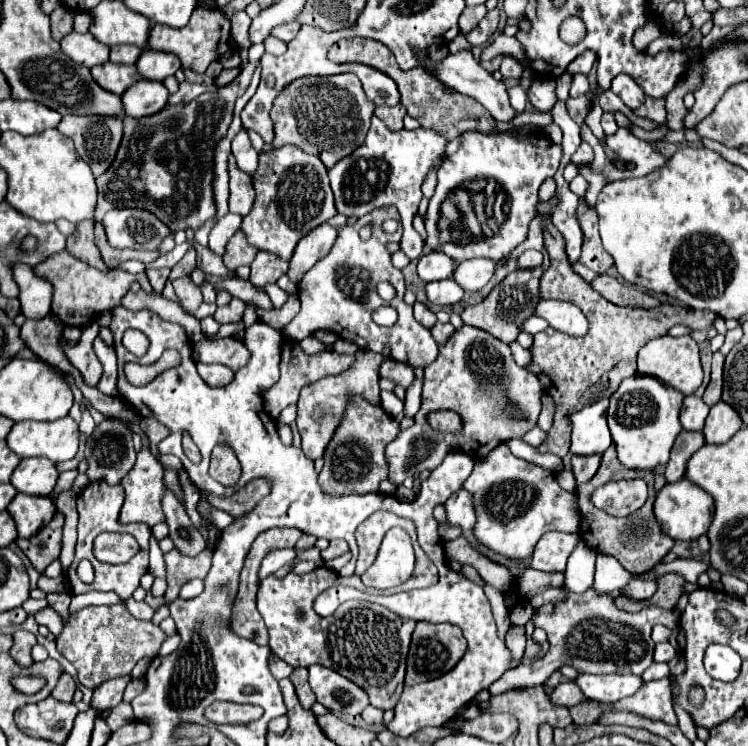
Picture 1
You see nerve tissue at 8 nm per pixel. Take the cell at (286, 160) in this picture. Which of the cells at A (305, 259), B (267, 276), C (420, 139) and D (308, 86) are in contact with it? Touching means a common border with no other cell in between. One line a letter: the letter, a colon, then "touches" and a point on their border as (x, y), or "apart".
A: touches (303, 238)
B: touches (274, 254)
C: touches (331, 190)
D: touches (304, 151)

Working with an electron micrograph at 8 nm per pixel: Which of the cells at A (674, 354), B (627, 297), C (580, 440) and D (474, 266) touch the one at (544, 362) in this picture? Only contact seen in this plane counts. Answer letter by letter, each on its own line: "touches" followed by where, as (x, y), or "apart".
A: touches (643, 346)
B: touches (620, 305)
C: touches (577, 410)
D: apart

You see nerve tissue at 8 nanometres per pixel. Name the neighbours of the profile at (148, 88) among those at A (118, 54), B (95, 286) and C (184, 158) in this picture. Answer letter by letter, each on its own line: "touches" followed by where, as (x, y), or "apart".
A: apart
B: apart
C: touches (147, 115)

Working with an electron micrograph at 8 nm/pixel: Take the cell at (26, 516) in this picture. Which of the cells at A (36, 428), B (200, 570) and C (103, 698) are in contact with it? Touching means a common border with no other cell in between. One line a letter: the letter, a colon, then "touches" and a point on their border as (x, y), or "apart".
A: apart
B: apart
C: apart

